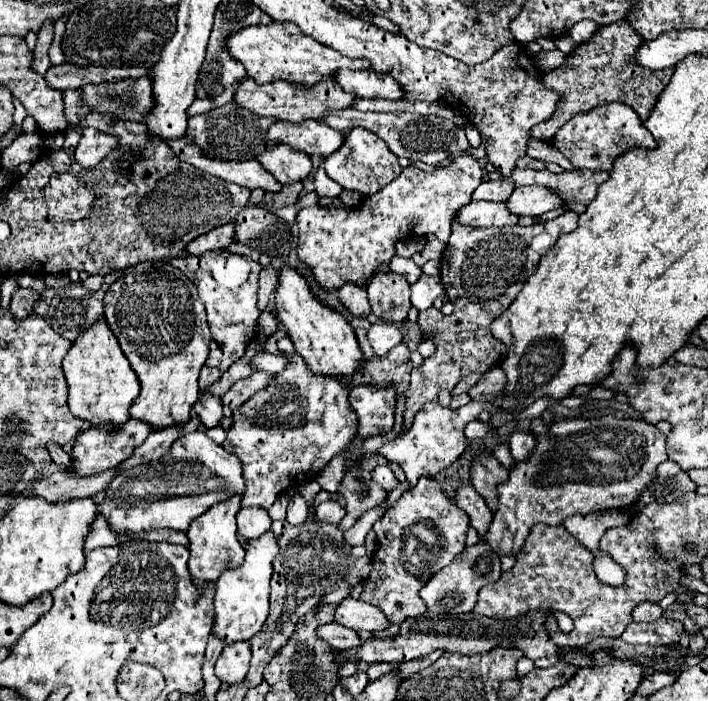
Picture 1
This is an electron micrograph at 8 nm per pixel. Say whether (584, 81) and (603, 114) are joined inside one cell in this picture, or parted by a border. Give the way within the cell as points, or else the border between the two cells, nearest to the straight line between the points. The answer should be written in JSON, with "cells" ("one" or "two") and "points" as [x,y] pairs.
{"cells":"two","points":[[551,142],[555,132],[574,115],[587,112],[587,110],[592,110],[594,107],[606,103],[620,102],[629,105],[638,113],[643,122]]}

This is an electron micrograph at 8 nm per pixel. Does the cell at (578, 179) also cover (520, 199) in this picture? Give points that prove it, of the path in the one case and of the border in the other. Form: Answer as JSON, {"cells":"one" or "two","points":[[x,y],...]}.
{"cells":"two","points":[[515,187],[530,186],[535,184],[547,187],[549,190],[554,191],[554,193],[562,200],[563,205],[561,207]]}

